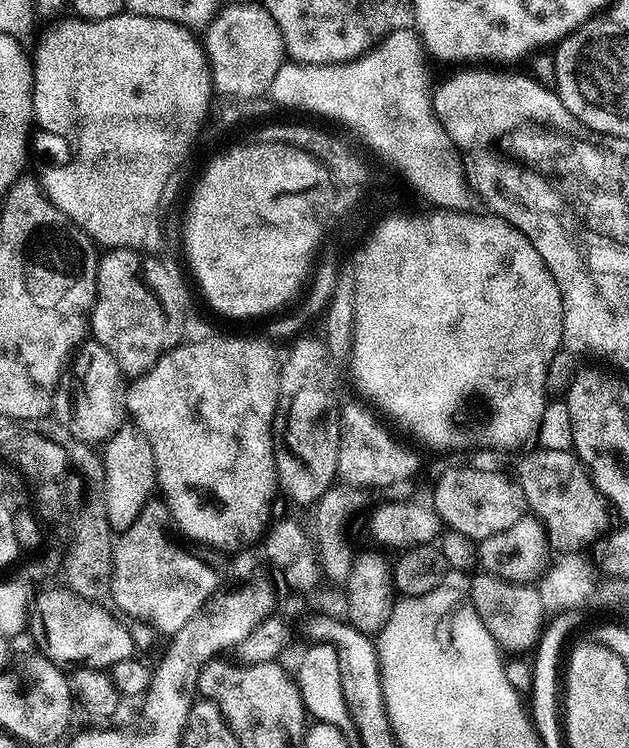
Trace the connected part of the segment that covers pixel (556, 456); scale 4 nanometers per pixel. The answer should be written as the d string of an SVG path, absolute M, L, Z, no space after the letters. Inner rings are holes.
M541 447L539 451L520 460L518 483L524 491L525 503L531 515L544 523L548 543L553 549L561 548L560 552L564 554L579 553L579 548L594 543L596 539L599 541L609 531L609 505L575 451L550 450L546 447Z

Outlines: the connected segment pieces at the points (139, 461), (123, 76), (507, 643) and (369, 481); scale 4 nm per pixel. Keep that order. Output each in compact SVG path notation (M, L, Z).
M121 426L103 445L102 457L105 468L106 514L109 515L112 532L119 534L134 526L138 514L149 504L157 491L154 450L139 428Z
M121 14L102 18L101 20L85 20L71 18L52 24L40 36L36 44L36 53L31 53L32 62L32 115L37 129L40 128L48 136L57 136L72 153L57 164L48 164L38 173L40 187L49 202L62 214L72 219L77 228L91 236L97 245L105 249L130 248L133 250L156 250L160 244L162 226L156 222L156 196L160 196L160 184L164 184L164 176L172 172L172 164L184 156L184 148L188 148L188 140L192 140L192 132L196 132L196 124L200 124L200 116L204 116L204 104L208 104L208 71L204 70L207 55L203 43L196 40L191 31L180 24L155 20L149 16Z
M493 574L473 575L472 592L470 599L474 610L478 610L478 618L490 630L496 645L505 653L526 654L531 653L540 643L540 633L546 625L546 613L540 597L539 587L531 583L516 583L502 579Z
M359 399L349 404L341 403L340 449L338 450L337 477L345 485L354 488L385 490L408 480L420 468L420 460L412 452L406 452L381 426L381 419Z

